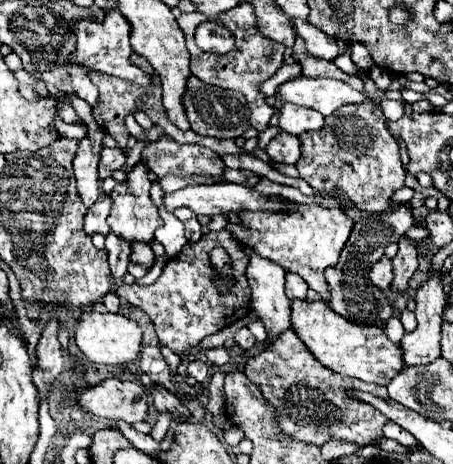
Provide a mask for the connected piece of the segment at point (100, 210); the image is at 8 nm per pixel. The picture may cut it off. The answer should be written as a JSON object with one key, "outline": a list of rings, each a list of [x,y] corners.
{"outline":[[[103,198],[103,200],[97,200],[85,214],[85,232],[89,236],[93,234],[103,234],[107,236],[111,230],[109,230],[109,224],[107,224],[107,216],[109,216],[109,210],[111,210],[111,198]]]}

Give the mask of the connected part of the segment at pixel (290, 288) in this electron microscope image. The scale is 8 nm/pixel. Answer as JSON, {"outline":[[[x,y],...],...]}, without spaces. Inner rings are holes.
{"outline":[[[287,274],[287,284],[285,284],[285,294],[289,298],[305,298],[307,296],[307,282],[299,274]]]}

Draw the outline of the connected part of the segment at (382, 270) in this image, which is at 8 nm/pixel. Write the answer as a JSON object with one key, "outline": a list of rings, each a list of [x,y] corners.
{"outline":[[[383,256],[379,262],[375,262],[371,266],[371,282],[375,282],[375,286],[387,290],[393,282],[393,266],[391,260],[387,256]]]}

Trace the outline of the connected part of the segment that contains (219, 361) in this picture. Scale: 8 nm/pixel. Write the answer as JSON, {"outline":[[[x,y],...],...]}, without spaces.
{"outline":[[[217,346],[217,348],[205,348],[203,350],[203,358],[207,358],[207,362],[215,364],[215,366],[223,366],[225,362],[229,362],[229,354],[223,346]]]}

